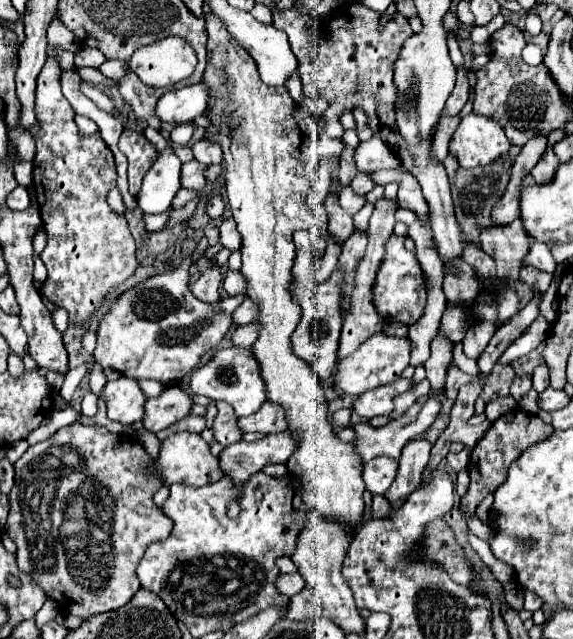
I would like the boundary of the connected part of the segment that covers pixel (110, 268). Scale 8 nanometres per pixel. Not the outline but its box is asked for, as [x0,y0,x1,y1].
[34,59,136,323]

